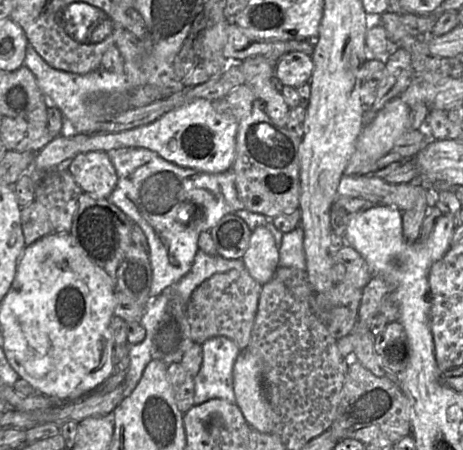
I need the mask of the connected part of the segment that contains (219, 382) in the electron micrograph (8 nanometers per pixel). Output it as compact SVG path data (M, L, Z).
M224 336L212 337L201 347L203 359L194 377L193 403L199 405L210 399L222 399L229 404L236 404L233 366L241 350Z

